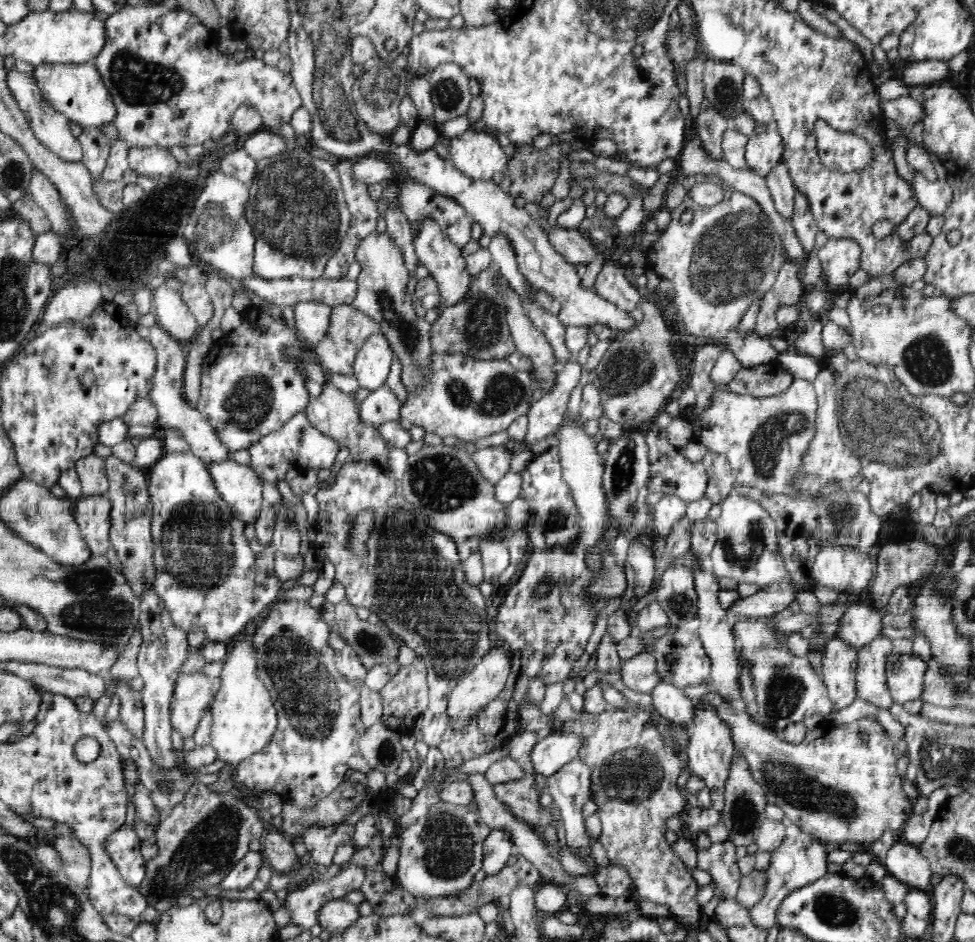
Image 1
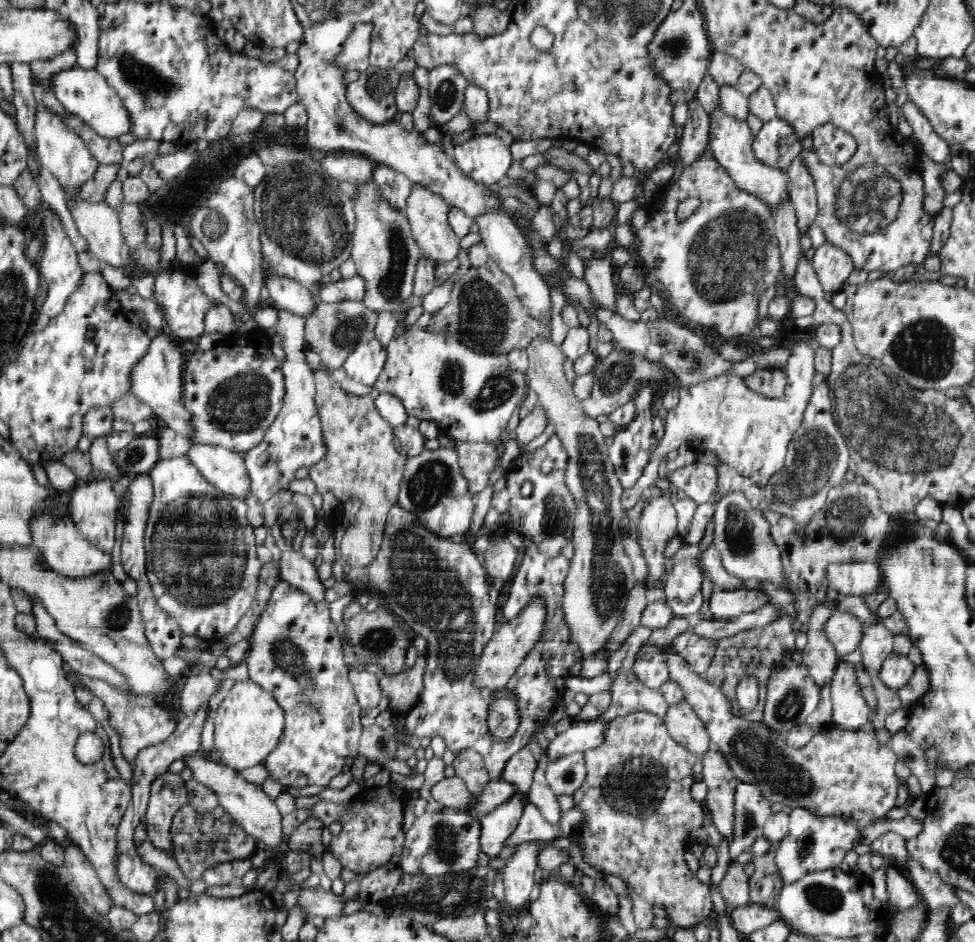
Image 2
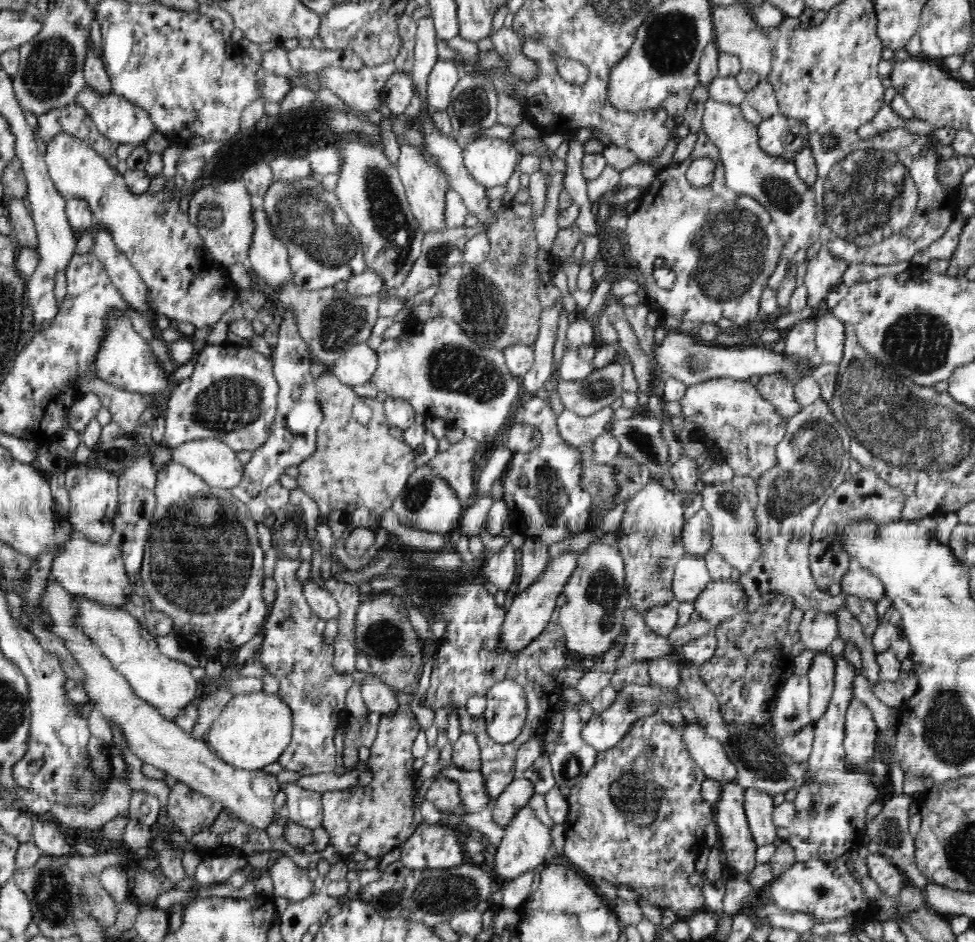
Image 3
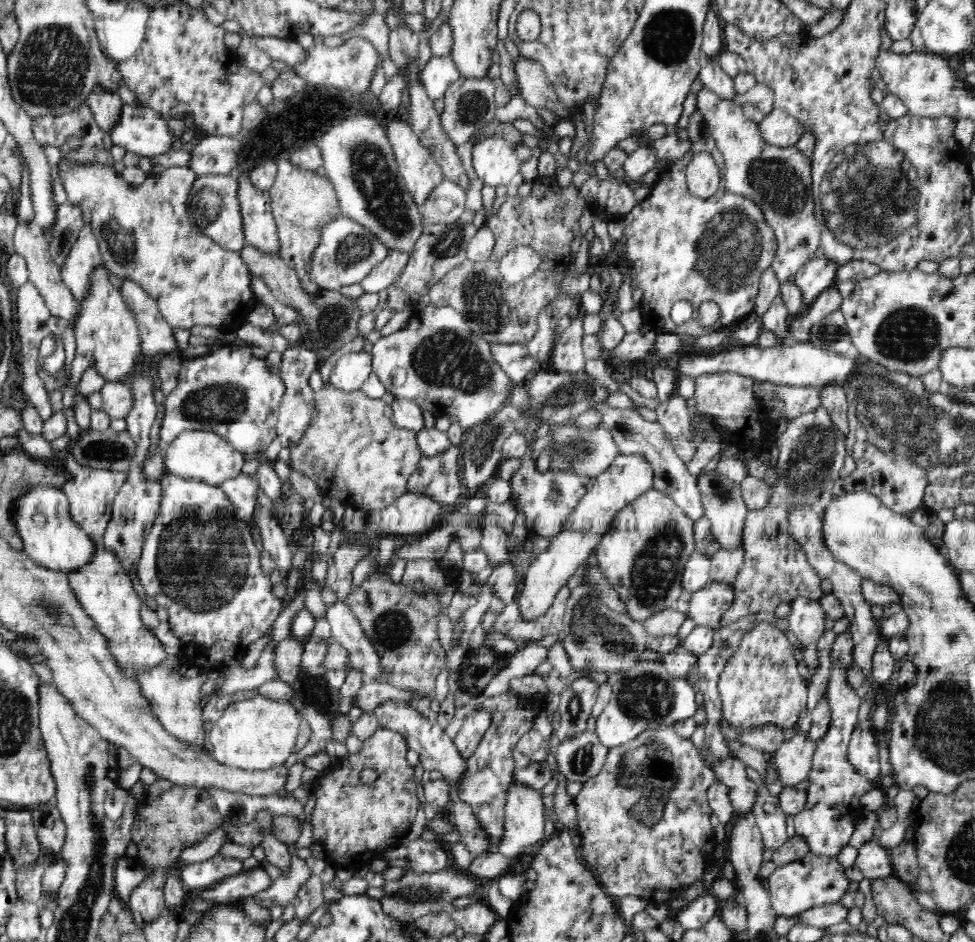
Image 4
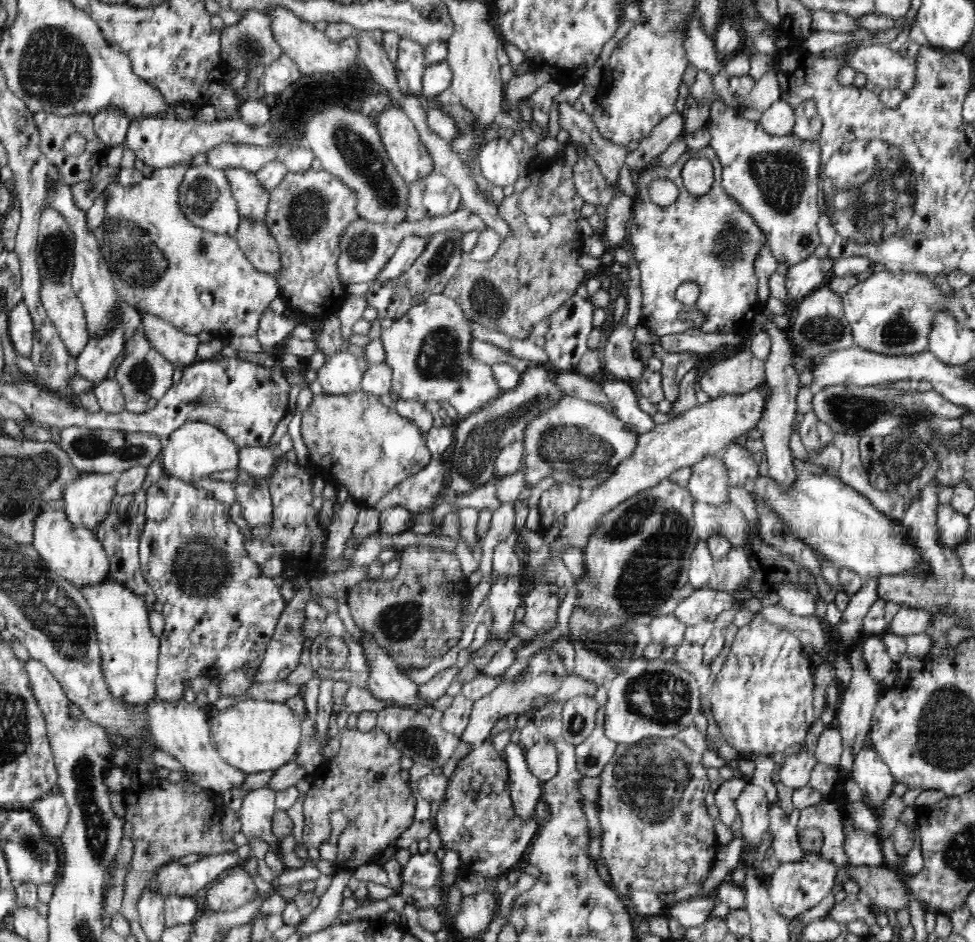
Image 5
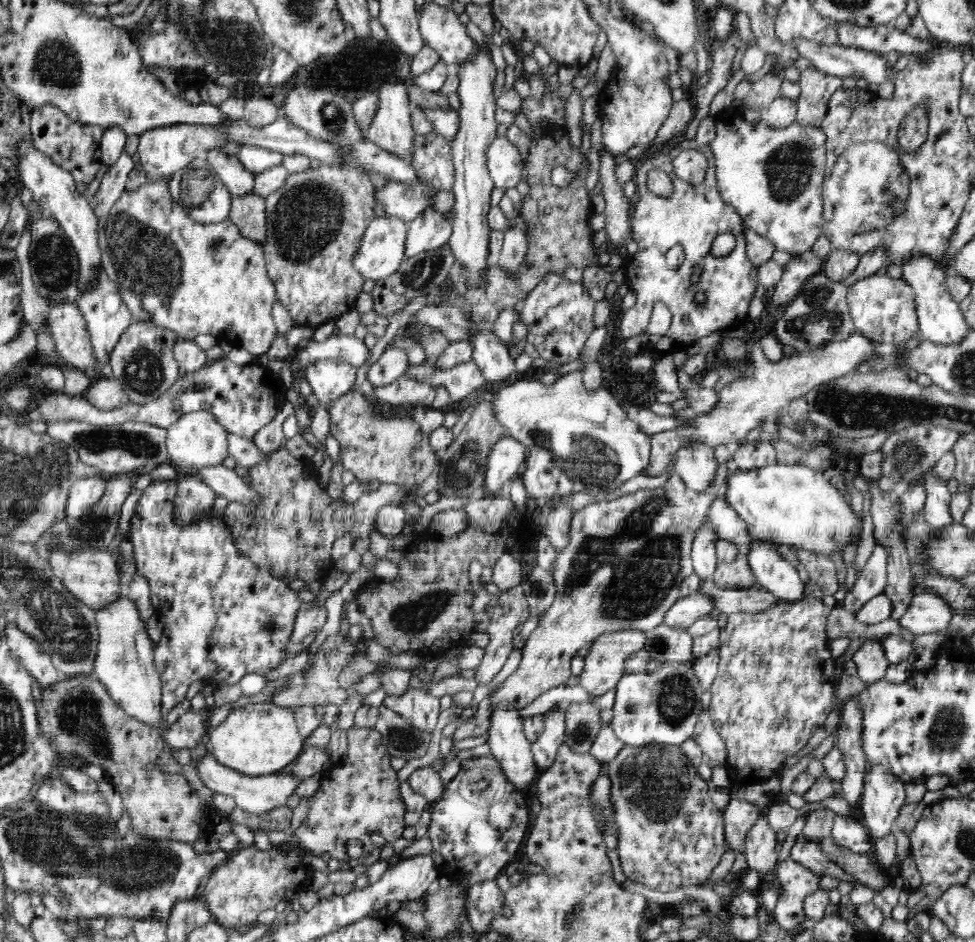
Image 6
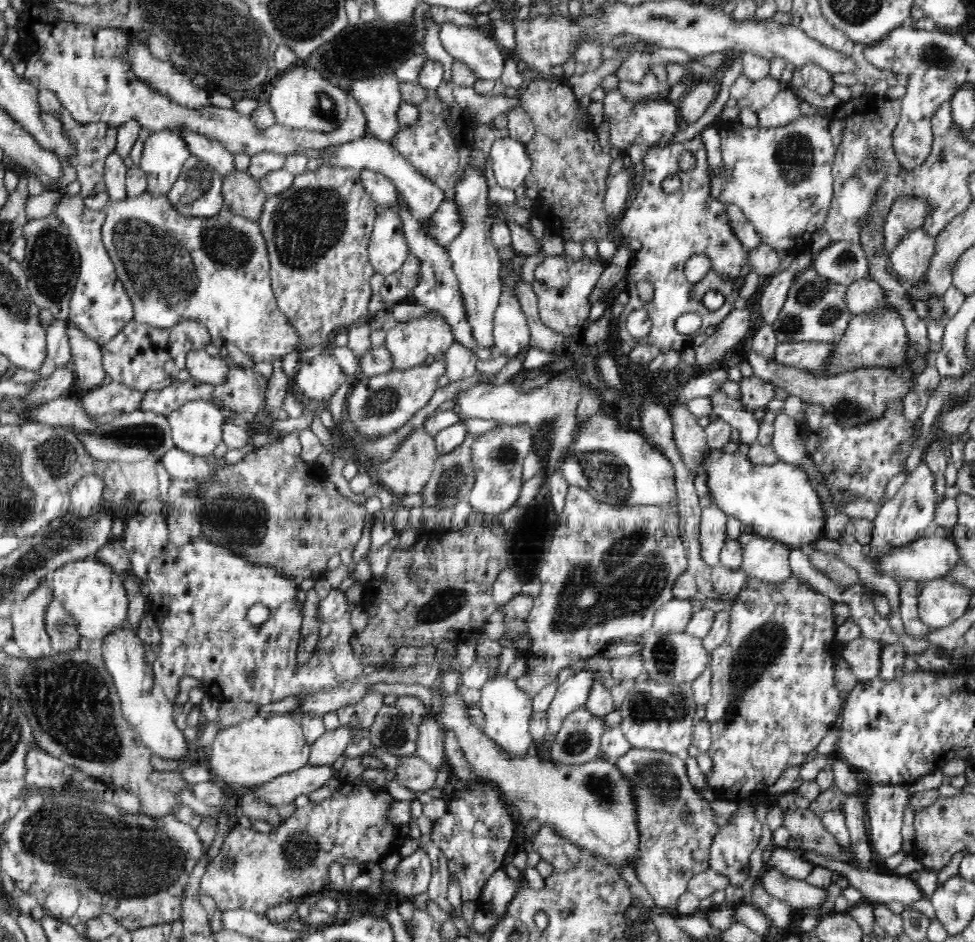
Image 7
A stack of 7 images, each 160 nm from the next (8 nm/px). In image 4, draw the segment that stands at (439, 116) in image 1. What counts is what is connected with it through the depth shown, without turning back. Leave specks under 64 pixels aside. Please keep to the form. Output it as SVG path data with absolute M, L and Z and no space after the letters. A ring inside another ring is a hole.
M432 55L421 72L421 82L432 100L444 97L447 88L459 77L458 67L451 55L443 57Z

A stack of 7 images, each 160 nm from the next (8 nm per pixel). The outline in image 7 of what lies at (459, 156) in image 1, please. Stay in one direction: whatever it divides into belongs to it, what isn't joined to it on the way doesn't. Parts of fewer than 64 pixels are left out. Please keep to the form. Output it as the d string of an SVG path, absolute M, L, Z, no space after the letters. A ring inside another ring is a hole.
M516 138L496 139L489 153L496 182L513 190L525 182L531 169L531 158L526 147Z

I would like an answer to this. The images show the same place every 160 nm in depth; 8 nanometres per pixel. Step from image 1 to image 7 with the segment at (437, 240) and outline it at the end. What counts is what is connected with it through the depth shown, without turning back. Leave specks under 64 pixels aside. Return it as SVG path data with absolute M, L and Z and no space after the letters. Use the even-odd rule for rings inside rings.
M390 74L356 80L352 84L352 94L368 118L370 132L376 139L386 143L390 143L401 127L398 110L403 100L398 84L398 79Z

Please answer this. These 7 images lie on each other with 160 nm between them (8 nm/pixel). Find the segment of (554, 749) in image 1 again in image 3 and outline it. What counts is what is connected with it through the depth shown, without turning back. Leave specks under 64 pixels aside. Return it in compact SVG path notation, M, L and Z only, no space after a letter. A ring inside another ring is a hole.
M650 682L649 686L638 686L636 684L626 686L618 691L615 702L611 704L610 708L598 715L593 715L590 721L584 724L582 741L595 748L597 752L606 752L618 746L622 738L633 729L633 726L641 718L659 716L662 709L680 710L684 697L686 697L684 692L658 687L656 682Z

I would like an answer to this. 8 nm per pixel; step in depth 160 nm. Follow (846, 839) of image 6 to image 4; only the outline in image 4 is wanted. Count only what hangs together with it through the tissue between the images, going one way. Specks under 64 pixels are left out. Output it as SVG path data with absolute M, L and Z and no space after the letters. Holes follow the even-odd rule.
M876 839L864 844L854 853L857 855L855 865L866 878L876 880L876 878L888 878L894 875L889 851L887 848L880 847Z

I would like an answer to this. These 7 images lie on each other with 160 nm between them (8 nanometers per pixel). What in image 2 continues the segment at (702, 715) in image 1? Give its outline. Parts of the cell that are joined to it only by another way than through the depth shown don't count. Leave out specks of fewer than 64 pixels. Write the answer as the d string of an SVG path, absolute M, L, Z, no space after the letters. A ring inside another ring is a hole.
M710 746L710 750L700 760L703 783L707 784L708 819L712 820L720 835L730 844L734 840L734 793L739 783L734 772L727 765L719 748Z

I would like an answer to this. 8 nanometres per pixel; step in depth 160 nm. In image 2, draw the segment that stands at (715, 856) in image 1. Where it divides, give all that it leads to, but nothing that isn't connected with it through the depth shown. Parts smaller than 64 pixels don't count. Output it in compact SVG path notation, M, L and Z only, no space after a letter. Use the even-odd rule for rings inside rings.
M731 858L720 884L719 890L730 909L749 902L749 876L744 873L743 865Z

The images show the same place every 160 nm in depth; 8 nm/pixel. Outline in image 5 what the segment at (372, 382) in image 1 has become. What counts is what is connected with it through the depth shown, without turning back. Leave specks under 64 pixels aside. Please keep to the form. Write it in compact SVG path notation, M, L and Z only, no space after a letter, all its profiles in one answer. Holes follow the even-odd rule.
M344 352L326 359L324 366L317 370L317 380L322 386L322 392L326 394L350 394L361 389L361 380L368 368L369 365L366 359L358 358L350 352Z

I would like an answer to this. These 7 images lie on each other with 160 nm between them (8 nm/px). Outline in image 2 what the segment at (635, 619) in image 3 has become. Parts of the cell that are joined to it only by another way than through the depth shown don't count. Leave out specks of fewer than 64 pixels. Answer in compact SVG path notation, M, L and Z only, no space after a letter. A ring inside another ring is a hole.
M665 645L660 647L660 650L662 656L666 657L670 679L678 682L682 688L686 702L705 723L711 743L719 748L719 753L723 755L738 781L758 786L771 804L782 802L784 806L805 808L817 816L845 816L854 820L860 827L860 833L880 818L888 818L886 814L892 808L898 808L896 796L900 781L895 774L898 759L889 743L881 744L878 741L876 730L871 723L862 726L862 730L858 730L857 733L851 733L850 730L844 730L839 726L830 732L819 731L804 748L796 750L787 744L785 735L773 732L765 723L746 721L735 716L728 698L705 677L694 672L684 657L673 652L673 646Z

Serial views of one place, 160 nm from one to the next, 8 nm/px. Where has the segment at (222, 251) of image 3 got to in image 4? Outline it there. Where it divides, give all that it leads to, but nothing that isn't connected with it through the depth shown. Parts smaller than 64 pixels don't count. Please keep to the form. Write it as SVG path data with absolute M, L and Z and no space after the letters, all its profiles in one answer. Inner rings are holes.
M204 174L204 176L198 176L190 190L186 204L190 223L200 230L201 235L208 236L214 243L228 251L241 253L246 245L243 217L238 202L236 174Z

